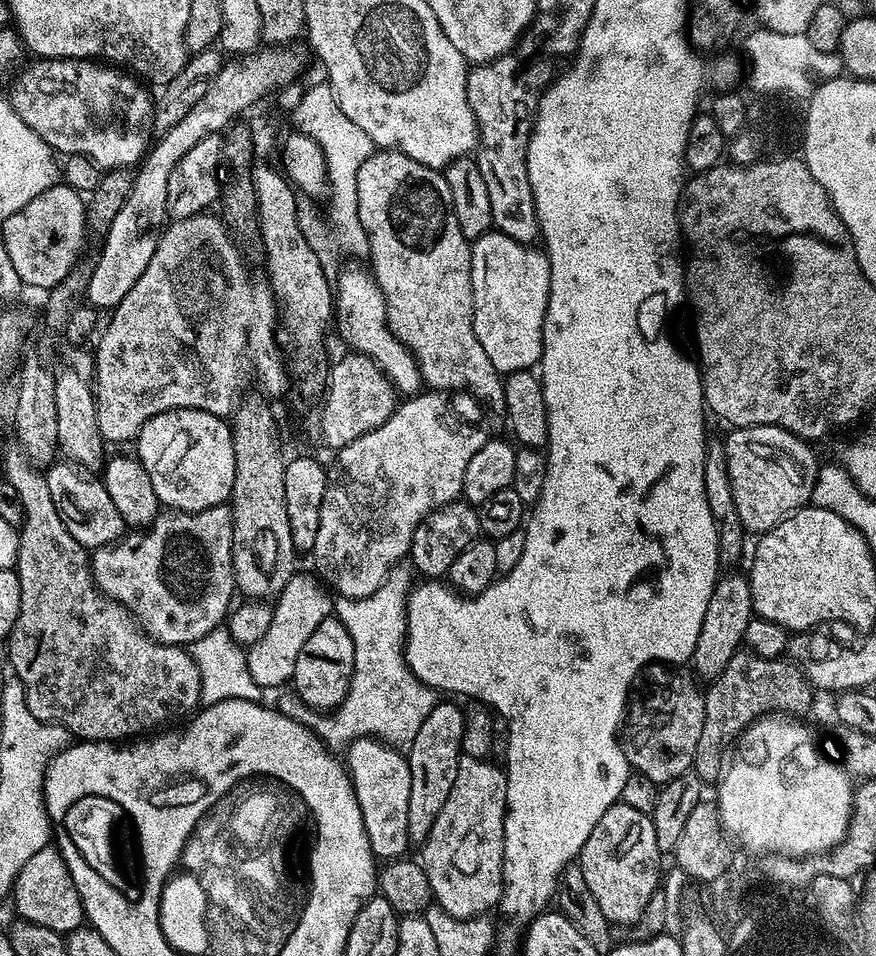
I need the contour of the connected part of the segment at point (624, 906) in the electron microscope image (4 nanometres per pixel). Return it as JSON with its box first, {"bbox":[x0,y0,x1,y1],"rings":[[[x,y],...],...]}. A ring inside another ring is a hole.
{"bbox":[578,802,662,926],"rings":[[[617,802],[610,806],[610,810],[606,810],[606,814],[602,814],[602,818],[598,818],[598,826],[590,830],[590,838],[586,838],[582,846],[578,863],[586,878],[586,886],[590,886],[590,894],[594,894],[594,899],[598,902],[602,914],[606,914],[609,925],[631,926],[635,920],[642,918],[646,902],[650,902],[650,898],[662,884],[660,860],[662,853],[658,850],[658,838],[654,838],[654,822],[649,813]]]}

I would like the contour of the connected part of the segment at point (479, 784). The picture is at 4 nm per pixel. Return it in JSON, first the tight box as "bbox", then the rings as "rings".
{"bbox":[418,755,505,918],"rings":[[[461,755],[450,798],[438,810],[434,826],[419,849],[418,861],[430,882],[432,899],[454,918],[482,916],[499,905],[504,893],[505,769],[491,759]]]}

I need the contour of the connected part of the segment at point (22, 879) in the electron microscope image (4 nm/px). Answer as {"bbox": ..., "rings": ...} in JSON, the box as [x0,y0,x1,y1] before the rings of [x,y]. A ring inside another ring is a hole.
{"bbox":[10,846,85,934],"rings":[[[49,846],[38,850],[20,873],[10,889],[12,900],[16,903],[16,916],[38,926],[49,927],[61,934],[67,934],[81,927],[85,919],[84,903],[80,900],[78,890],[72,881],[70,870],[62,858],[60,849]]]}

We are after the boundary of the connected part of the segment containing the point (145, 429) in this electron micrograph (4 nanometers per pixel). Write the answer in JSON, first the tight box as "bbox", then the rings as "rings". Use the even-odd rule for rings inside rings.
{"bbox":[134,408,234,512],"rings":[[[193,408],[163,412],[150,418],[150,422],[142,426],[134,441],[134,447],[135,455],[142,462],[142,466],[146,466],[146,474],[150,474],[154,494],[158,494],[165,509],[197,512],[231,501],[234,486],[234,442],[229,421],[225,417]]]}

